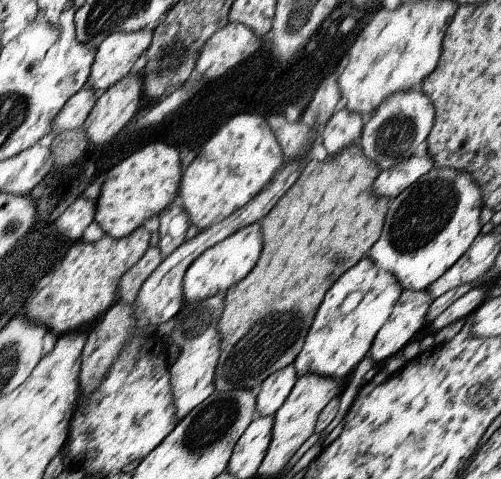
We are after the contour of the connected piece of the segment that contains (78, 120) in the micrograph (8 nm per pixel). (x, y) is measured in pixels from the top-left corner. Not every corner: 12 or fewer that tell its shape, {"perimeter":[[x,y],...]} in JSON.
{"perimeter":[[84,86],[56,115],[52,134],[83,126],[98,96]]}

